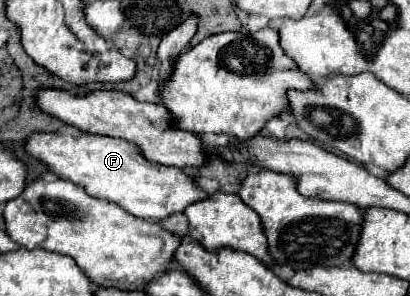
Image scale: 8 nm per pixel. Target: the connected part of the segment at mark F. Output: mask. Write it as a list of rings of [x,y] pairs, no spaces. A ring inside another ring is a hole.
[[[34,133],[26,141],[26,151],[34,159],[46,163],[58,177],[84,187],[92,197],[118,203],[140,219],[162,221],[174,213],[184,213],[184,209],[196,201],[208,199],[208,195],[196,187],[192,175],[176,167],[164,167],[148,161],[136,145],[122,139],[90,133],[84,133],[78,139],[68,133]]]

